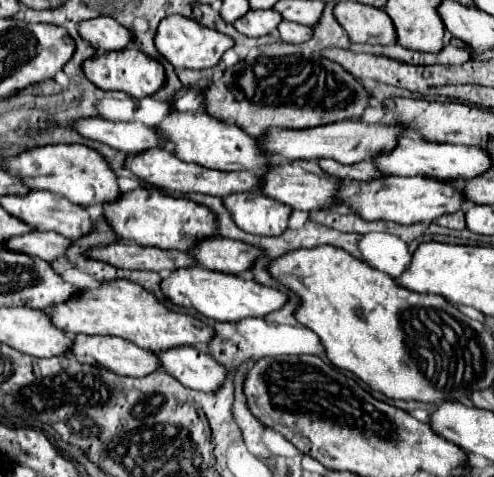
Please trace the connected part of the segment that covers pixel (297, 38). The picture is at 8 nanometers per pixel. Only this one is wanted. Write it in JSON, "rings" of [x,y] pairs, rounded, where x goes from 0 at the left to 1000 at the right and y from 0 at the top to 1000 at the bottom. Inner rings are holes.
{"rings":[[[571,42],[563,50],[563,75],[567,75],[571,88],[607,92],[607,88],[619,88],[632,75],[632,59],[628,55],[611,55],[611,50],[595,50],[595,46]]]}

